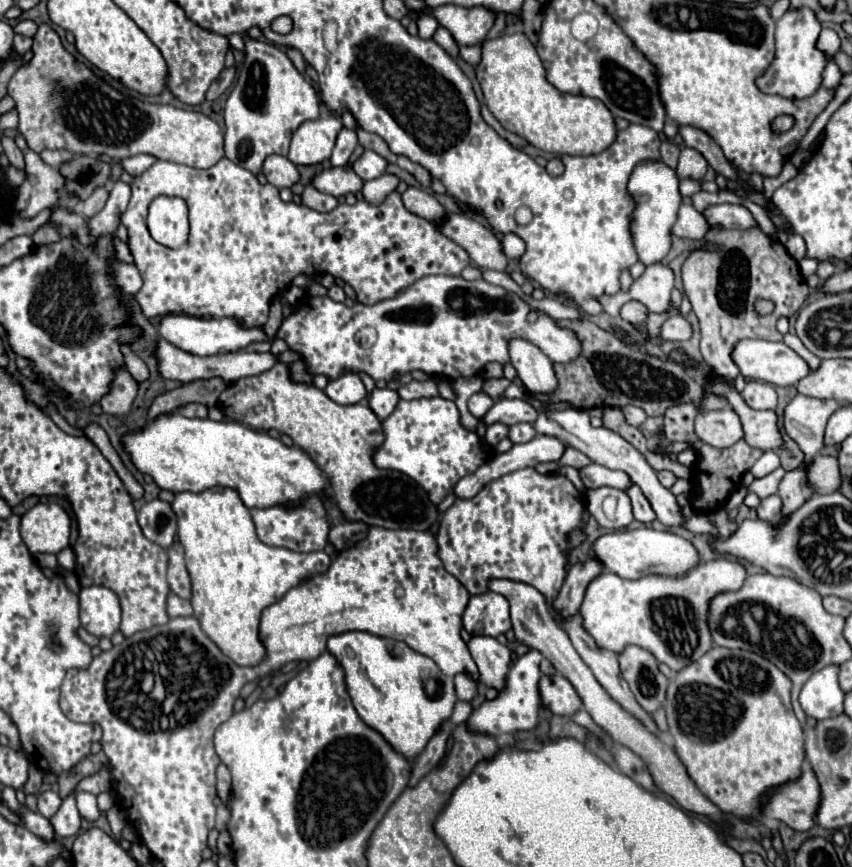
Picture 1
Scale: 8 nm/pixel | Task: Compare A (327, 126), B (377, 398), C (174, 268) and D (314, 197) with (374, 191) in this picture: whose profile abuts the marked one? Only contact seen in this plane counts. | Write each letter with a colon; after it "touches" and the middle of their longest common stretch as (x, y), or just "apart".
A: apart
B: apart
C: touches (374, 203)
D: apart

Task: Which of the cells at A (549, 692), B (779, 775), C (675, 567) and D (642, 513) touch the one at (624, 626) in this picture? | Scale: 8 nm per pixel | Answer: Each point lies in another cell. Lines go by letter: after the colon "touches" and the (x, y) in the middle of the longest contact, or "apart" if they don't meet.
A: apart
B: touches (695, 660)
C: touches (649, 573)
D: apart

